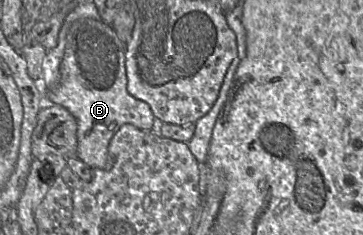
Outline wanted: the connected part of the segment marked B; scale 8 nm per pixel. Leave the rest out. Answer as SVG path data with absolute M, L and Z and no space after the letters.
M82 18L82 19L79 19L71 24L69 31L68 31L68 34L67 34L67 38L66 38L64 55L63 55L63 58L62 58L62 61L60 64L60 80L54 88L49 88L46 91L45 99L47 102L64 107L76 119L76 121L77 121L77 151L76 151L75 156L79 160L83 161L85 164L90 166L92 169L109 170L112 168L113 160L109 156L108 146L109 146L109 143L110 143L112 137L119 130L119 128L122 127L123 125L131 124L142 131L154 132L157 130L158 125L168 124L168 123L159 122L155 118L150 106L147 103L134 98L127 91L127 75L126 75L126 68L125 68L125 44L119 38L119 36L116 34L116 32L112 29L112 27L110 25L106 24L102 20L94 20L91 18Z

